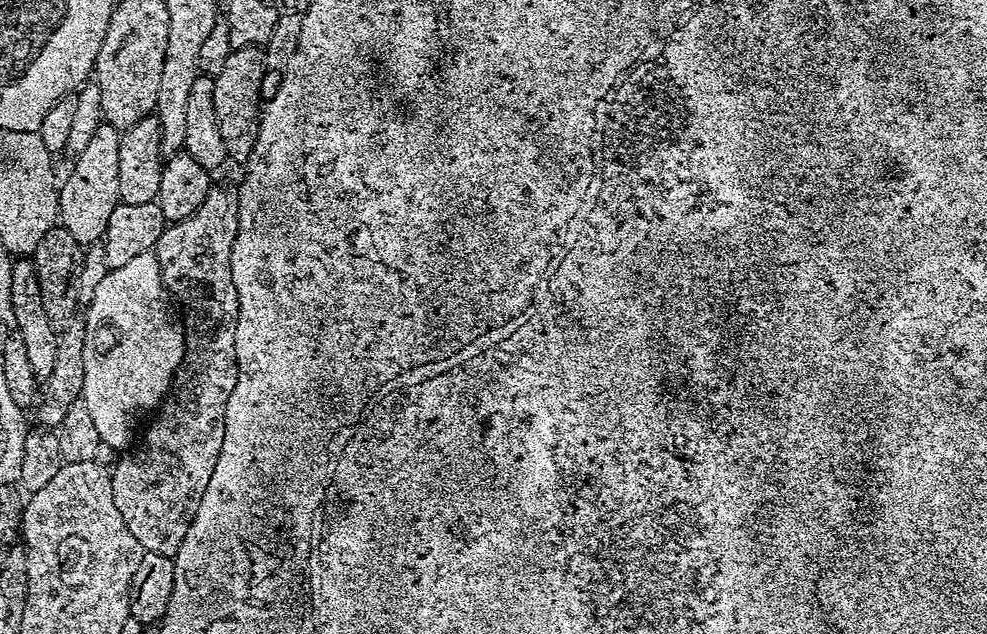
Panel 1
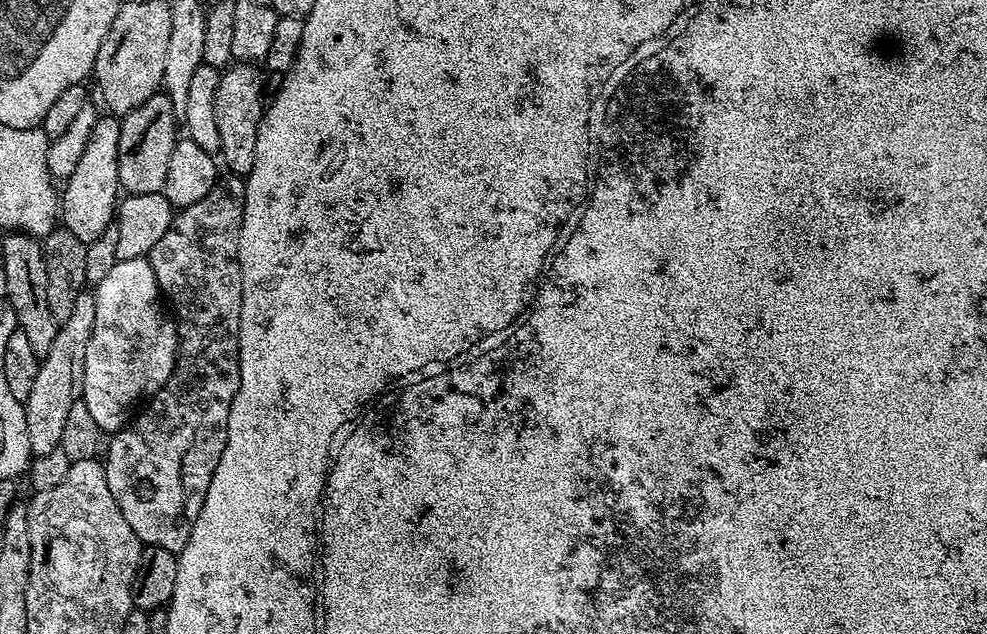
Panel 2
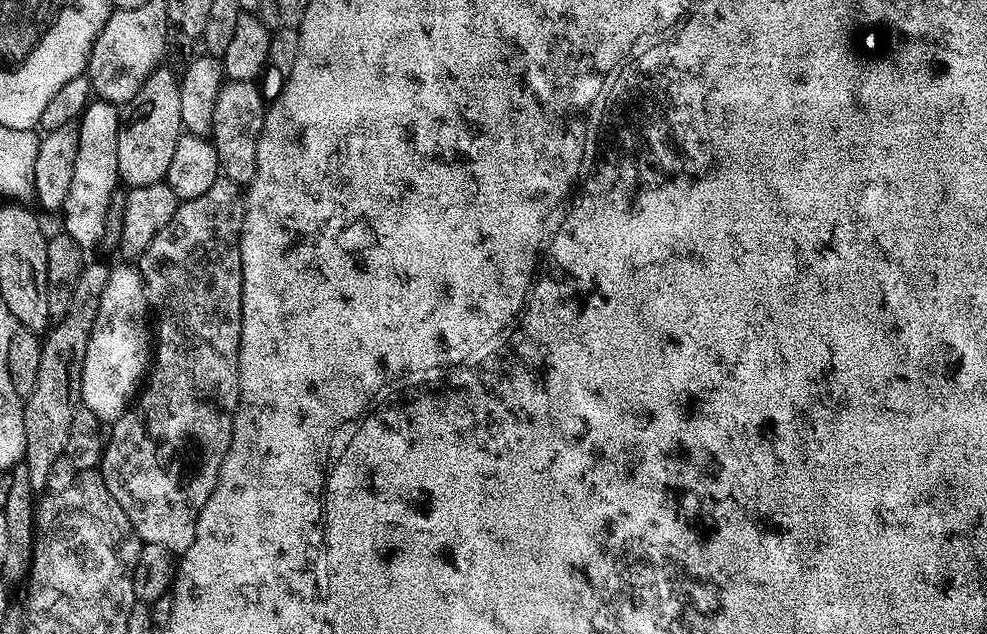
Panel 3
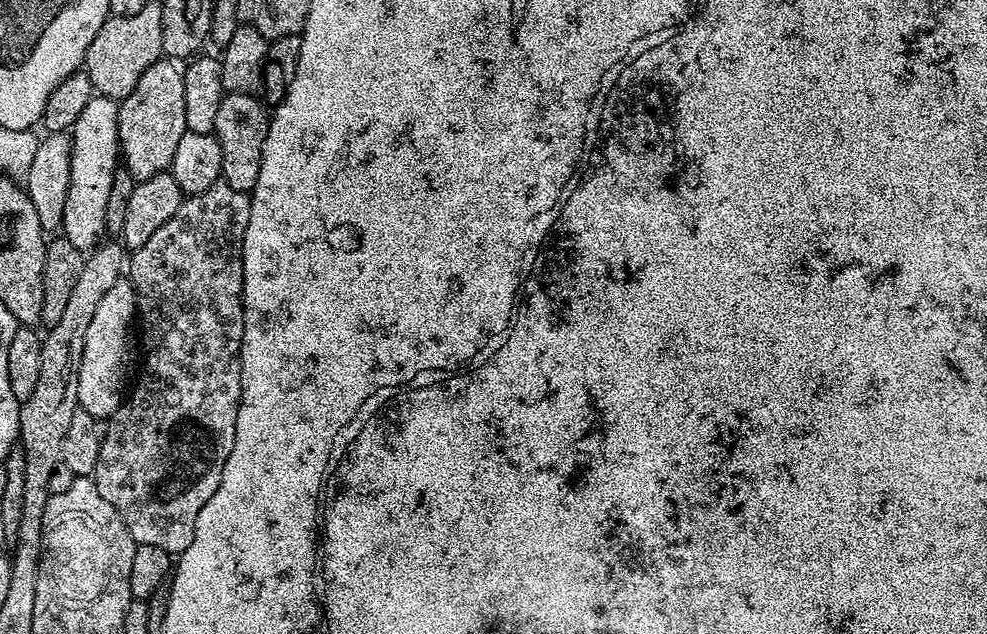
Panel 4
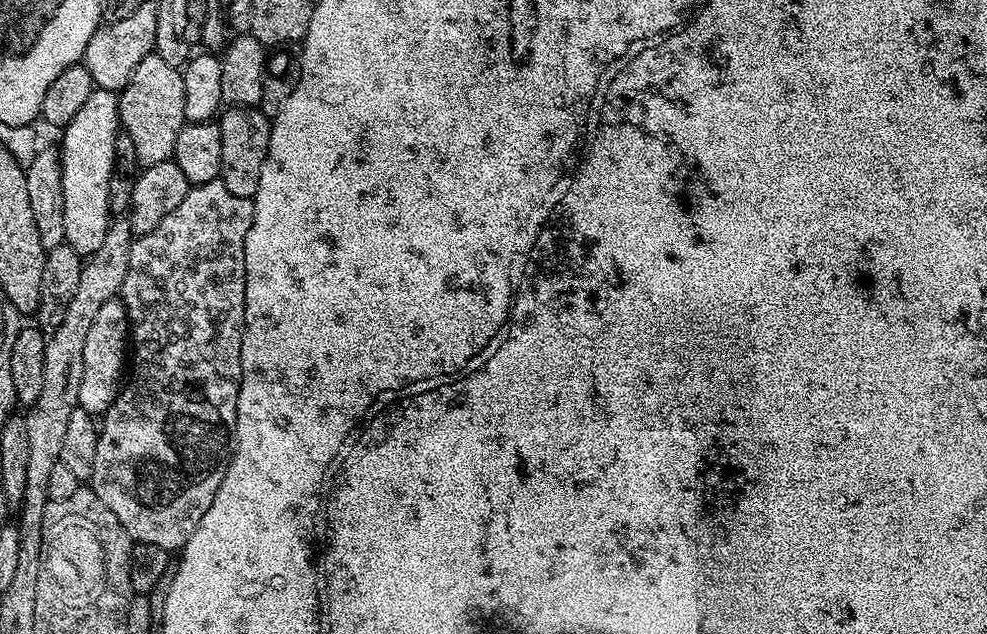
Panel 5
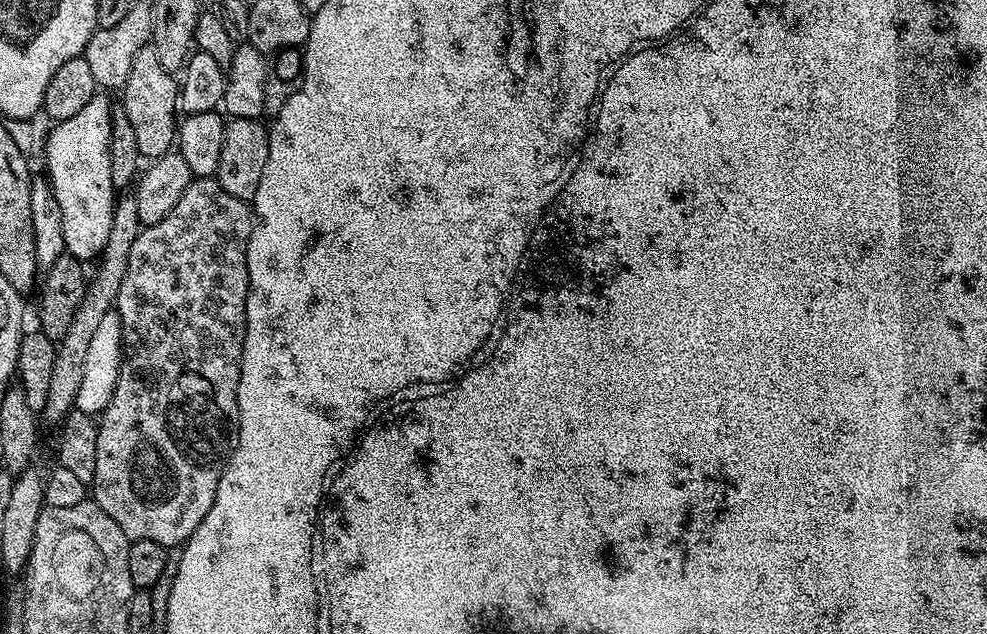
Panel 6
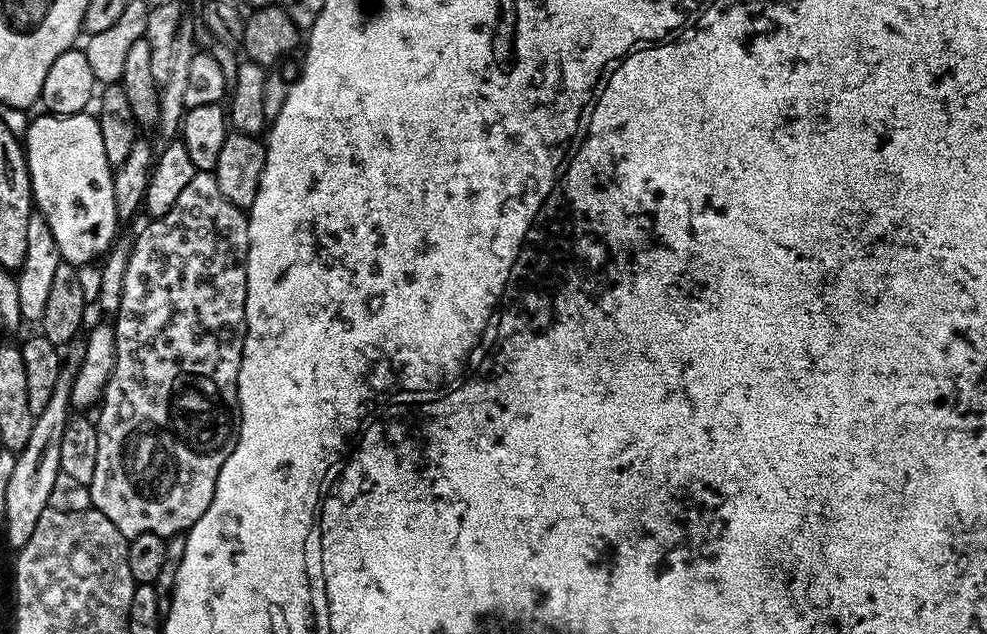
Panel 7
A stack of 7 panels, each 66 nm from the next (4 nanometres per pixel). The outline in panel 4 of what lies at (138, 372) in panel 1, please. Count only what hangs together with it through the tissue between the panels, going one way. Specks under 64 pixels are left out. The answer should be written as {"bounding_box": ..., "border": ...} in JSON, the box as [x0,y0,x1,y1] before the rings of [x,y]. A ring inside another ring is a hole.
{"bounding_box":[78,278,138,418],"border":[[[128,278],[116,280],[114,286],[106,290],[102,302],[98,302],[98,310],[94,310],[94,318],[86,330],[82,367],[78,369],[78,402],[94,417],[111,418],[126,395],[126,385],[129,383],[128,343],[132,340],[132,323],[135,320],[137,323],[138,309],[132,281]]]}

